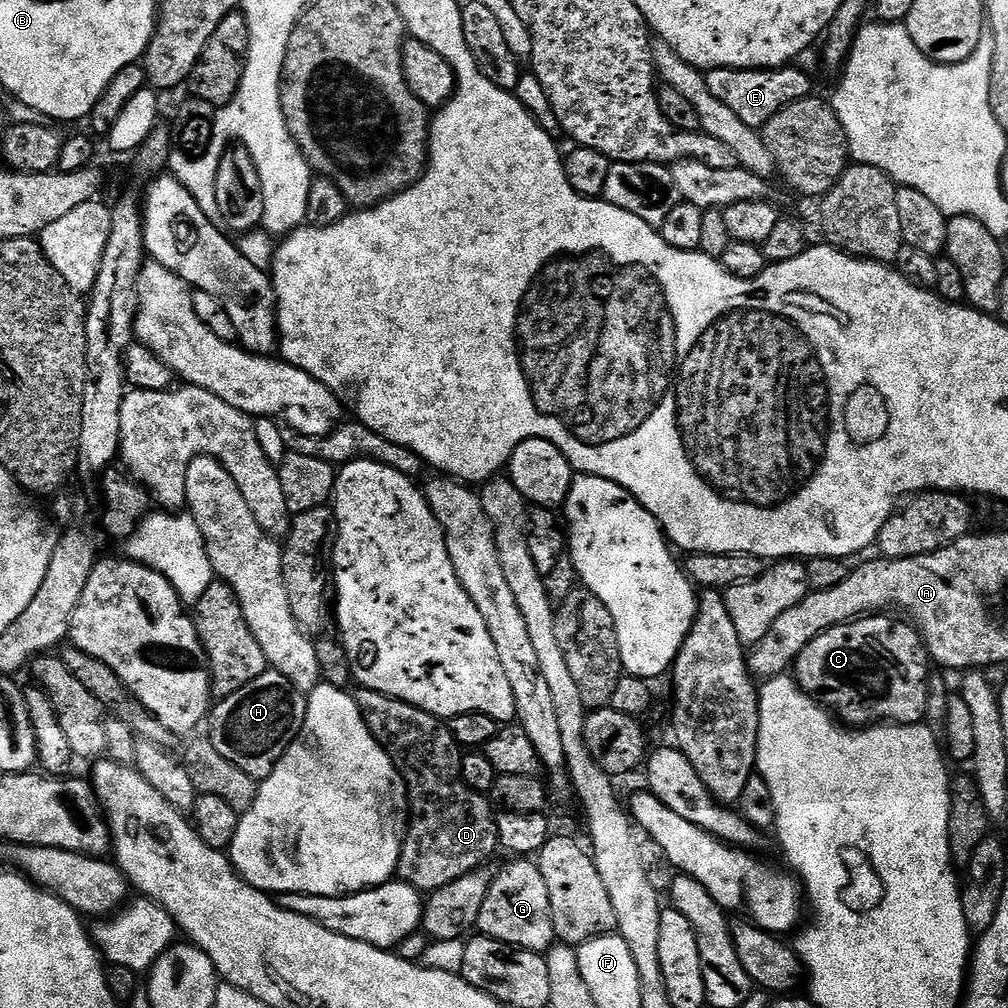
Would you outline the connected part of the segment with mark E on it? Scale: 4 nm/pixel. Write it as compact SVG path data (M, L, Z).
M796 67L714 68L707 73L708 89L710 94L714 94L714 98L718 98L718 102L723 102L729 110L734 110L734 114L738 114L738 118L742 118L742 122L746 122L746 126L760 130L763 129L766 122L770 122L770 118L774 118L774 114L778 114L778 110L790 106L790 102L805 100L808 96L813 95L811 78L802 69Z

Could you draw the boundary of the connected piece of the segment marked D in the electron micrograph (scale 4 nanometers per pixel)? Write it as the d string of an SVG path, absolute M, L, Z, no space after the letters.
M357 687L354 695L356 705L360 708L370 734L384 747L386 754L390 754L390 758L396 763L396 769L400 771L400 776L408 788L408 807L411 815L429 816L432 819L409 819L408 826L404 830L396 876L403 883L414 886L422 894L431 894L442 886L462 878L462 874L470 874L475 868L485 867L491 861L488 859L498 852L497 813L494 811L491 799L485 793L475 792L470 790L470 786L466 786L460 765L462 749L450 734L447 723L441 717L431 716L426 710L415 708L412 704L395 700L369 688Z

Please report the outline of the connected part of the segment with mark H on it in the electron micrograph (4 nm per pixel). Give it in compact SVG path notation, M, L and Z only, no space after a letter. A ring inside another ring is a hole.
M269 670L211 709L207 735L222 758L234 762L238 770L246 770L250 778L259 782L276 769L286 750L304 731L307 709L307 695L298 691L281 672Z

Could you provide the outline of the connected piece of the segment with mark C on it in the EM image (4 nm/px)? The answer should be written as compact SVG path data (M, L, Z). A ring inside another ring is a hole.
M873 614L851 624L834 626L814 638L794 665L794 679L801 690L856 730L885 722L918 724L926 714L930 657L924 649L924 639L907 619L891 620L890 617L888 614Z

